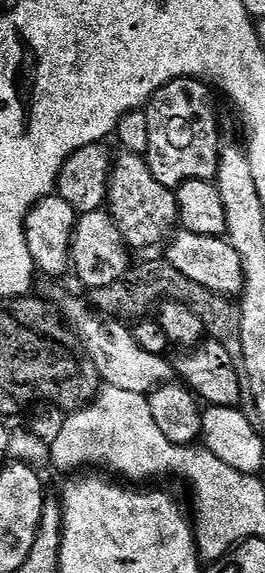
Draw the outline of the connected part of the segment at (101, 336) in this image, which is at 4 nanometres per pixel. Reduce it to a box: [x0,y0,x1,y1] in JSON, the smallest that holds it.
[64,300,171,394]

